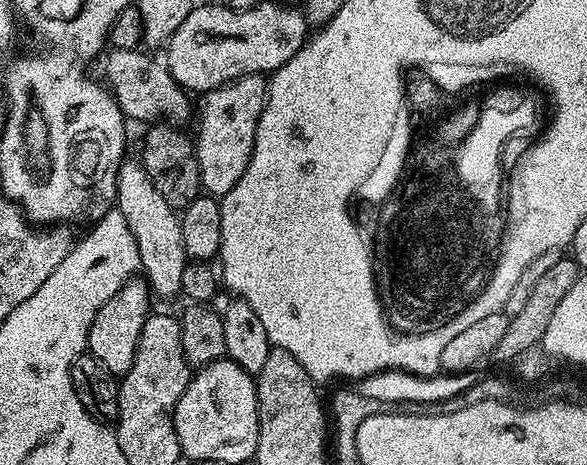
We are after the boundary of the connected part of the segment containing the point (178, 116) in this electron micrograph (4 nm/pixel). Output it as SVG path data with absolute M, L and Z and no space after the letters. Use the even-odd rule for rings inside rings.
M112 47L102 57L103 76L106 87L114 96L124 117L146 122L170 122L176 126L186 125L186 120L193 116L193 100L190 95L171 76L166 63L154 60L146 51L119 49Z

